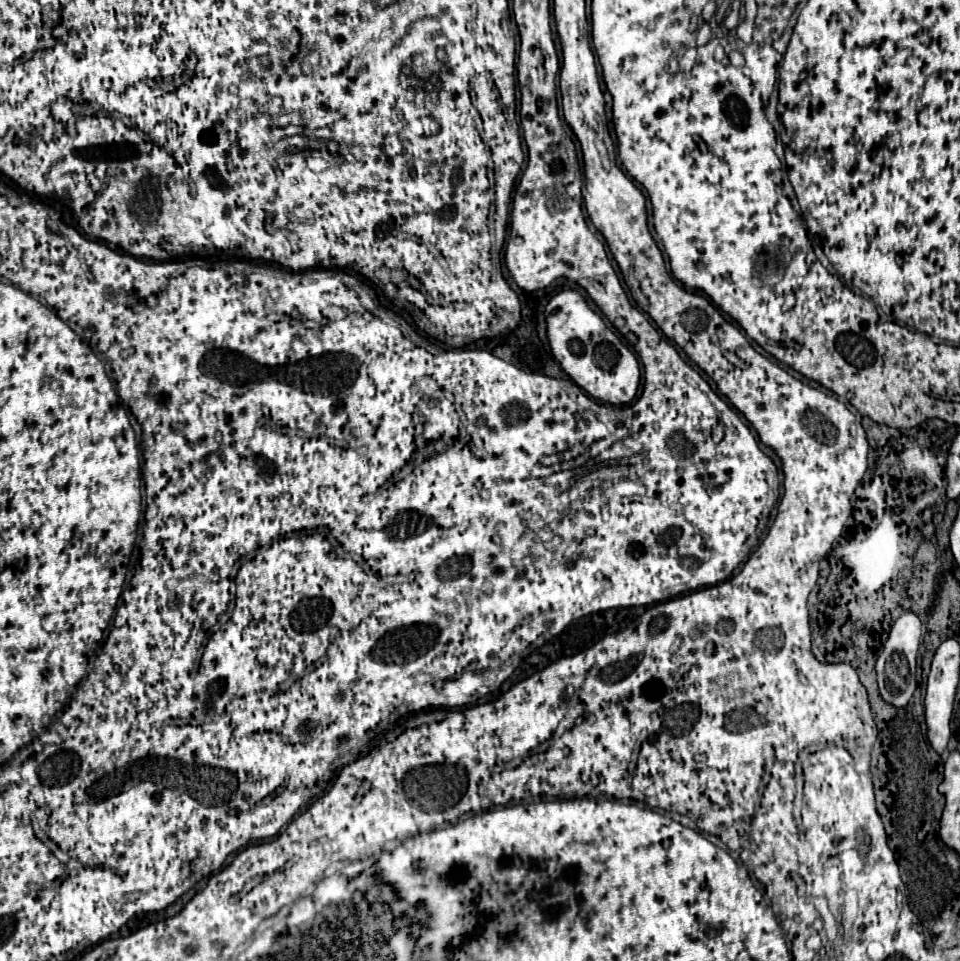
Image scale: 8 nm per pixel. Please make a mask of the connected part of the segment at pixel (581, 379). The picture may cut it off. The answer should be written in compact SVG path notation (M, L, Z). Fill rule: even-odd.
M562 290L546 306L548 340L552 354L562 370L590 396L620 406L636 398L640 386L640 364L636 356L620 342L620 338L590 310L586 300L576 290Z

